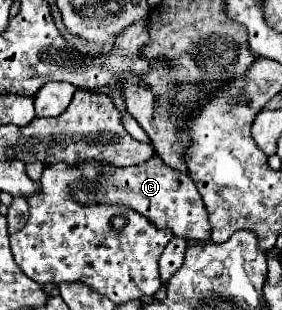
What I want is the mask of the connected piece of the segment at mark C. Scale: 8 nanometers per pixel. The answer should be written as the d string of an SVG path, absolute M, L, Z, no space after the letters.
M153 157L147 163L135 165L135 167L119 167L113 169L109 181L101 181L101 185L91 191L91 185L83 185L75 197L83 203L127 203L137 213L145 215L153 225L159 229L171 229L175 237L193 239L193 241L209 241L211 237L211 225L207 221L207 209L203 205L203 199L195 187L195 181L179 173L163 163L161 157Z

